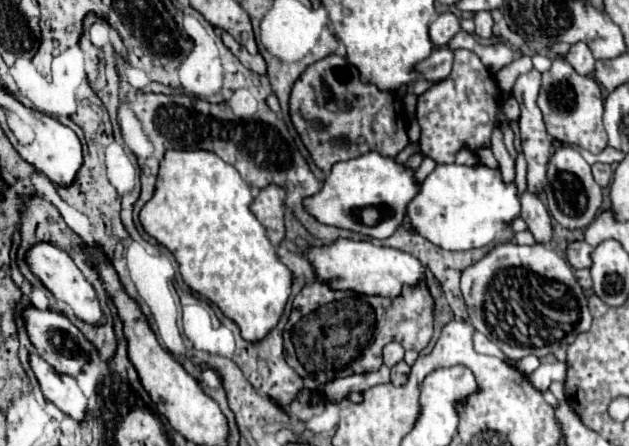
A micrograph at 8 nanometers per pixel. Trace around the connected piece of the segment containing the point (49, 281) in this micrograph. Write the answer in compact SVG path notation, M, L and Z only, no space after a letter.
M36 243L32 245L28 251L26 251L26 263L30 267L30 271L42 281L42 285L58 299L58 301L64 301L66 305L70 305L70 309L74 311L74 315L86 323L102 323L104 321L104 315L102 315L102 309L98 305L98 299L96 299L96 293L92 289L92 285L84 279L82 271L74 265L74 261L68 257L68 253L64 253L62 249L58 249L56 245L52 243Z

